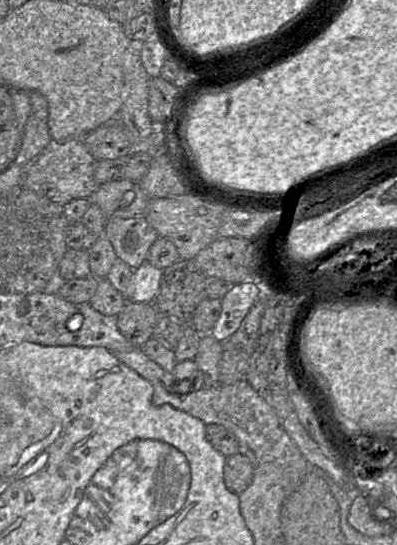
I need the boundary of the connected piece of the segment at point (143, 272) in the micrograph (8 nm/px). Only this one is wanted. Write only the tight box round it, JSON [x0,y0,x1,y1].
[131,261,163,303]

